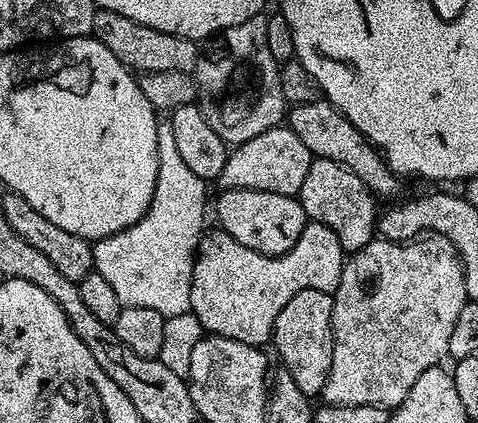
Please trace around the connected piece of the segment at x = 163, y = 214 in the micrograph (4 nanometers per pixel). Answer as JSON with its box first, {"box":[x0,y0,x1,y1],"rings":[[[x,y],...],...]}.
{"box":[92,128,207,319],"rings":[[[171,128],[157,131],[157,159],[157,183],[147,212],[131,228],[92,243],[93,269],[115,288],[122,306],[155,308],[166,319],[190,311],[193,262],[197,259],[197,245],[207,230],[207,182],[187,168]]]}

